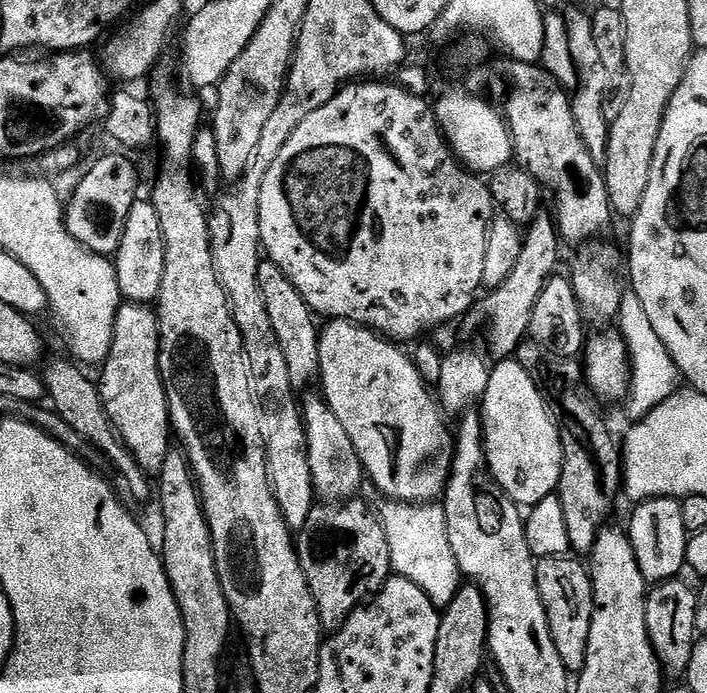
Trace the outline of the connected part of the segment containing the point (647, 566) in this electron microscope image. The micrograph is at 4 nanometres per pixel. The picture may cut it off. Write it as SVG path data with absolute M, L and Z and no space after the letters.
M663 496L657 500L646 500L637 503L633 508L636 509L634 509L632 512L632 521L630 521L629 524L626 524L626 531L628 533L629 540L632 542L632 549L634 550L634 554L638 558L638 570L642 570L642 574L644 575L645 580L649 582L663 582L665 580L677 579L677 577L681 575L680 571L685 571L686 568L685 560L687 558L687 544L690 537L690 534L686 530L686 526L682 526L682 506L680 505L680 500Z

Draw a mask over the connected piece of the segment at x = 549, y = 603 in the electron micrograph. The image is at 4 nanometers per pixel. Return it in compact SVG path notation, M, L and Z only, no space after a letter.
M555 556L537 563L538 594L542 594L542 606L546 606L546 618L550 622L550 634L558 646L558 654L569 670L583 668L590 642L592 621L592 577L589 569L568 556Z

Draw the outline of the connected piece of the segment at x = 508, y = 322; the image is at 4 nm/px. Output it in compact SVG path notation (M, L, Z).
M541 214L523 233L524 245L518 254L518 263L514 266L514 274L506 278L500 288L493 288L488 297L473 304L472 311L463 317L466 327L484 328L488 324L487 351L496 358L515 357L517 350L525 340L529 339L534 318L534 306L538 306L538 297L550 277L557 275L560 264L560 229L551 215Z

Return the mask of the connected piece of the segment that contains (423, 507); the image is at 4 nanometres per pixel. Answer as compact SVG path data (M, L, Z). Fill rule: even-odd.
M388 500L385 505L384 509L379 510L378 517L389 539L391 571L414 582L414 586L421 588L436 608L447 608L460 589L462 577L454 550L450 550L450 534L443 507L436 502L401 504L399 500Z

